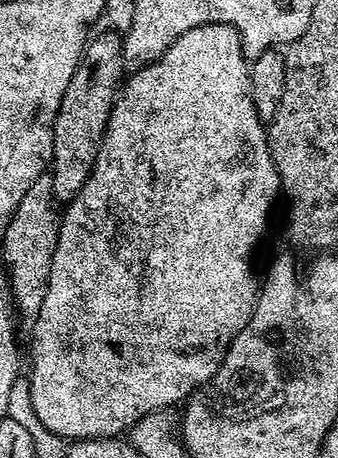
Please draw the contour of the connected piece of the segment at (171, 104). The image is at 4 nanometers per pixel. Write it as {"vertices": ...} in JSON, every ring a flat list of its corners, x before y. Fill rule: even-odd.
{"vertices":[[207,24,207,25,206,25,206,26,198,26,198,27,197,27,197,28,195,28,195,29,194,29,194,30,186,30,186,34,182,34,182,38,178,38,178,39,177,39,177,40,176,40,176,41,174,41,174,43,172,43,172,44,171,44,171,45,170,45,170,47,168,47,168,49,166,49,166,51,165,51,165,52,163,52,163,54,162,54,162,55,160,55,160,59,159,59,159,61,158,61,158,62,157,62,157,63,155,63,155,64,153,64,153,65,151,65,151,68,150,68,150,71,149,71,149,72,148,72,148,73,147,73,147,74,132,74,132,75,129,75,129,76,128,76,128,77,127,77,127,80,126,80,126,83,125,83,125,84,124,84,124,85,123,85,123,87,121,87,121,88,120,88,120,89,119,89,119,92,118,92,118,95,117,95,117,96,116,96,116,98,115,98,115,103,114,103,114,105,112,105,112,111,111,111,111,112,110,112,110,114,109,114,109,120,108,120,108,125,107,125,107,126,105,126,105,134,104,134,104,140,103,140,103,141,102,141,102,142,101,142,101,146,100,146,100,149,99,149,99,150,98,150,98,152,97,152,97,158,96,158,96,161,95,161,95,162,94,162,94,164,93,164,93,168,92,168,92,169,91,169,91,170,90,170,90,172,89,172,89,177,88,177,88,178,86,178,86,182,85,182,85,184,84,184,84,185,83,185,83,186,82,186,82,188,81,188,81,189,80,189,80,190,78,190,78,192,77,192,77,194,76,194,76,196,75,196,75,197,73,197,73,199,72,199,72,200,71,200,71,201,69,201,69,202,68,202,68,203,67,203,67,204,66,204,66,207,65,207,65,208,64,208,64,209,63,209,63,212,62,212,62,215,61,215,61,216,60,216,60,229,59,229,59,230,58,230,58,242,57,242,57,243,56,243,56,249,55,249,55,250,54,250,54,258,53,258,53,259,52,259,52,261,51,261,51,262,50,262,50,278,49,278,49,279,48,279,48,285,47,285,47,286,46,286,46,290,45,290,45,291,44,291,44,301,43,301,43,302,42,302,42,306,41,306,41,307,40,307,40,309,39,309,39,310,38,310,38,314,37,314,37,315,36,315,36,318,35,318,35,320,33,320,33,321,31,321,31,324,30,324,30,328,32,328,32,377,30,377,30,378,29,378,29,380,28,380,28,400,29,400,29,402,30,402,30,403,32,403,32,412,33,412,33,414,34,414,34,415,36,415,36,420,37,420,37,422,38,422,38,423,40,423,40,424,41,424,41,426,42,426,42,427,44,427,44,428,45,428,45,430,46,430,46,431,48,431,48,432,53,432,53,434,54,434,54,435,56,435,56,436,61,436,61,438,62,438,62,439,64,439,64,442,75,442,75,441,77,441,77,440,106,440,106,439,109,439,109,438,116,438,116,437,119,437,119,436,120,436,120,435,121,435,121,434,124,434,124,433,127,433,127,431,128,431,128,429,130,429,130,428,132,428,132,427,133,427,133,426,134,426,134,422,138,422,138,420,139,420,139,419,140,419,140,418,146,418,146,414,150,414,150,413,151,413,151,412,163,412,163,411,165,411,165,410,168,410,168,409,171,409,171,408,172,408,172,407,173,407,173,406,176,406,176,405,172,405,172,404,176,404,176,403,178,403,178,404,177,404,177,405,179,405,179,404,180,404,180,403,181,403,181,402,184,402,184,401,187,401,187,399,188,399,188,397,189,397,189,396,191,396,191,395,192,395,192,393,193,393,193,392,195,392,195,391,196,391,196,389,197,389,197,388,199,388,199,387,200,387,200,385,202,385,202,384,205,384,205,383,206,383,206,381,208,381,208,380,209,380,209,378,211,378,211,377,212,377,212,373,213,373,213,368,214,368,214,365,215,365,215,364,216,364,216,363,217,363,217,360,218,360,218,352,217,352,217,356,216,356,216,347,218,347,218,346,219,346,219,344,220,344,220,340,221,340,221,342,222,342,222,344,221,344,221,345,224,345,224,346,227,346,227,345,229,345,229,344,231,344,231,343,232,343,232,337,234,337,234,336,237,336,237,334,239,334,239,332,241,332,241,331,242,331,242,329,244,329,244,327,245,327,245,326,246,326,246,322,250,322,250,318,251,318,251,317,252,317,252,311,253,311,253,310,254,310,254,306,255,306,255,305,256,305,256,293,257,293,257,291,258,291,258,276,257,276,257,280,256,280,256,272,255,272,255,270,254,270,254,269,252,269,252,251,254,251,254,250,255,250,255,248,256,248,256,243,258,243,258,242,259,242,259,240,260,240,260,239,262,239,262,238,263,238,263,236,264,236,264,231,266,231,266,230,267,230,267,228,268,228,268,207,270,207,270,206,271,206,271,204,272,204,272,203,274,203,274,202,275,202,275,200,276,200,276,196,277,196,277,200,278,200,278,197,279,197,279,196,280,196,280,195,281,195,281,190,280,190,280,175,278,175,278,173,277,173,277,172,276,172,276,167,275,167,275,166,274,166,274,162,273,162,273,161,272,161,272,155,271,155,271,154,270,154,270,150,269,150,269,149,268,149,268,134,267,134,267,131,266,131,266,124,265,124,265,121,263,121,263,120,260,120,260,119,259,119,259,118,258,118,258,110,254,110,254,102,253,102,253,101,252,101,252,99,251,99,251,98,250,98,250,86,251,86,251,85,252,85,252,83,251,83,251,82,250,82,250,78,249,78,249,77,248,77,248,69,249,69,249,67,250,67,250,64,249,64,249,61,248,61,248,60,247,60,247,59,246,59,246,57,245,57,245,54,244,54,244,52,243,52,243,50,241,50,241,48,240,48,240,36,239,36,239,34,238,34,238,33,237,33,237,32,236,32,236,29,235,29,235,28,231,28,231,27,230,27,230,25,229,25,229,24]]}

